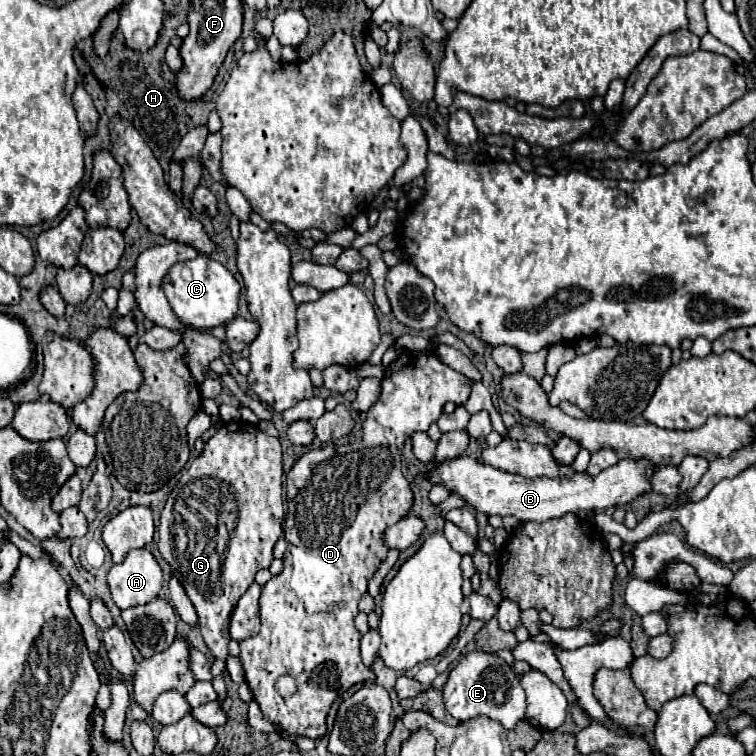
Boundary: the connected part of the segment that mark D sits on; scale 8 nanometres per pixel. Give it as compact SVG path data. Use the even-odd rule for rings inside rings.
M404 349L384 373L382 393L362 423L362 441L336 453L334 457L328 457L328 447L312 449L290 469L286 477L288 515L284 523L284 569L262 587L260 633L252 639L240 641L240 663L244 667L244 677L256 703L260 705L260 711L264 713L264 719L278 723L292 735L318 739L326 733L326 715L338 695L356 683L374 681L372 669L360 659L362 635L354 627L354 617L358 615L358 601L362 593L366 593L368 581L390 551L390 547L382 541L384 531L406 517L414 503L412 487L402 475L402 447L412 433L428 431L428 425L438 421L444 403L452 401L456 405L464 405L468 395L468 377L444 365L434 351L414 353ZM280 675L292 675L298 683L298 691L288 699L280 697L274 687L274 681Z

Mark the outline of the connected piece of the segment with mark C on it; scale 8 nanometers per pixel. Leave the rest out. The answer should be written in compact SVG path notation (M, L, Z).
M198 255L196 259L184 263L176 263L170 269L168 281L164 283L164 293L168 295L168 301L178 319L190 323L196 329L212 329L218 325L226 325L238 313L240 283L222 263L204 255Z

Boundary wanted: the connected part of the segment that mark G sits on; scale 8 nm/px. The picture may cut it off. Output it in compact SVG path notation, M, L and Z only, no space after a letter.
M246 421L240 423L224 423L220 431L206 441L204 451L194 459L186 473L182 473L178 485L174 487L162 517L160 517L160 553L172 567L172 573L184 585L190 601L198 613L200 633L214 653L212 665L212 685L220 695L220 701L226 695L226 685L222 681L222 673L228 657L230 643L230 617L244 595L244 591L254 583L256 571L270 567L272 549L276 541L282 537L282 521L284 521L284 505L282 505L282 449L276 437L266 435L256 425Z

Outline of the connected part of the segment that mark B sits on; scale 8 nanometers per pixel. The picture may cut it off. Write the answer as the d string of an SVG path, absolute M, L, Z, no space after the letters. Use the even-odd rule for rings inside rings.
M458 457L442 465L432 463L432 481L446 485L452 493L464 497L468 505L476 507L476 511L484 515L514 515L520 521L548 521L564 517L566 513L588 513L630 503L638 495L652 491L648 483L652 471L654 467L646 459L624 459L594 477L584 471L574 473L572 479L528 479L484 465L472 457Z

